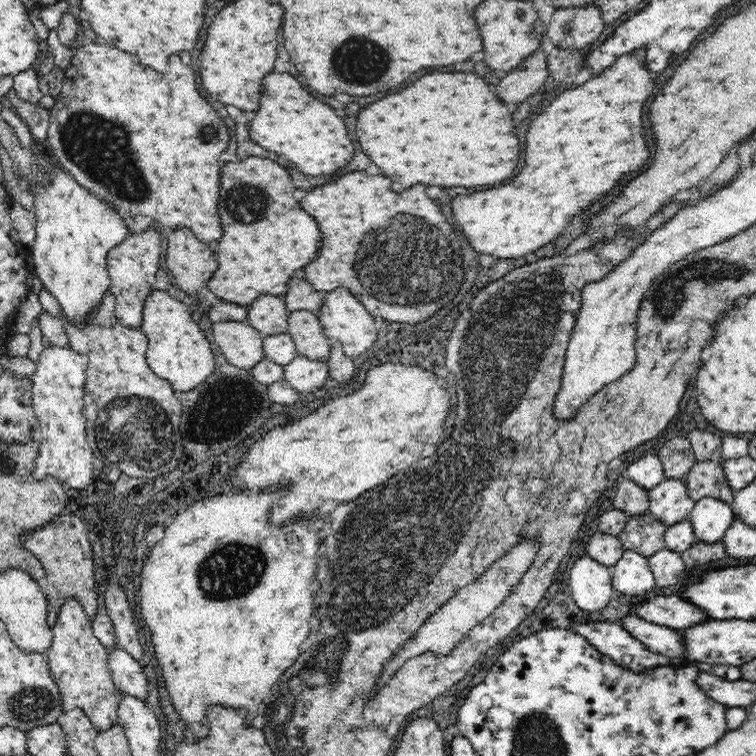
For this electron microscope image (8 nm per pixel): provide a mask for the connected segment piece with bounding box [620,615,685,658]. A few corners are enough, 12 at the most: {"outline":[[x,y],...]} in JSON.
{"outline":[[624,617],[620,627],[670,658],[685,656],[680,631]]}

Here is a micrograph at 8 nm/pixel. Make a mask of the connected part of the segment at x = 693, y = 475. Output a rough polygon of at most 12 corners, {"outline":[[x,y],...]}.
{"outline":[[722,461],[694,463],[684,481],[694,502],[733,501]]}

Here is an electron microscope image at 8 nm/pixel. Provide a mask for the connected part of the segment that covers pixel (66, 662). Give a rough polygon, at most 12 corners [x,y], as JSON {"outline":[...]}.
{"outline":[[75,597],[45,657],[63,710],[118,723],[108,650]]}

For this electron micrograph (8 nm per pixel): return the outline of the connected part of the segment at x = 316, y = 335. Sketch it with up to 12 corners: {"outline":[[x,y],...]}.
{"outline":[[289,312],[298,355],[324,363],[330,339],[317,313]]}

